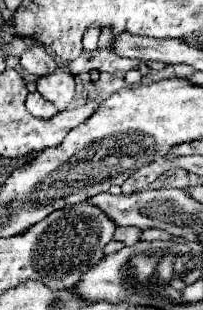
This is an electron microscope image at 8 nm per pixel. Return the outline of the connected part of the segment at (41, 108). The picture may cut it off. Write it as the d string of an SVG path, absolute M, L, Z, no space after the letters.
M37 91L27 95L27 109L29 109L29 113L33 113L35 117L43 117L43 119L49 119L51 115L57 113L57 109L55 109L47 99L43 99L43 95L37 93Z

